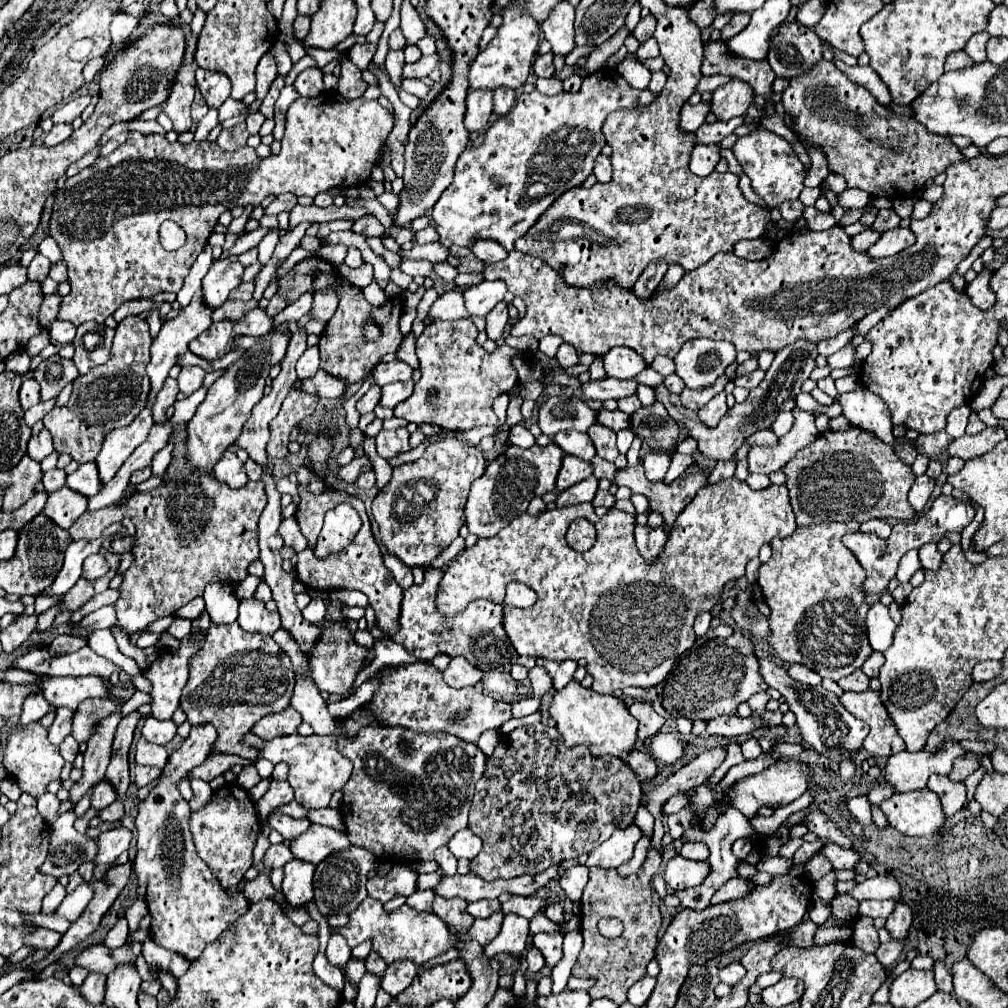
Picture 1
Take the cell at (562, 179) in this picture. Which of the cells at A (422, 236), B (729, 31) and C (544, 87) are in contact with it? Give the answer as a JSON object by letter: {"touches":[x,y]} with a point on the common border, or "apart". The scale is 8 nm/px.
{"A":{"touches":[438,233]},"B":"apart","C":{"touches":[548,95]}}

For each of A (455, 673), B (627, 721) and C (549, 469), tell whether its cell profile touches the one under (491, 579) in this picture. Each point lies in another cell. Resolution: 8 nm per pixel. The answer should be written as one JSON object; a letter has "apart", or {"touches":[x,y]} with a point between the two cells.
{"A":"apart","B":{"touches":[601,693]},"C":{"touches":[503,527]}}

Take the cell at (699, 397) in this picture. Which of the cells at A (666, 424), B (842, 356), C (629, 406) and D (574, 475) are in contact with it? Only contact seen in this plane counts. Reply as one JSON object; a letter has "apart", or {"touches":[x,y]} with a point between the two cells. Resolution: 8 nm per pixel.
{"A":"apart","B":"apart","C":"apart","D":"apart"}

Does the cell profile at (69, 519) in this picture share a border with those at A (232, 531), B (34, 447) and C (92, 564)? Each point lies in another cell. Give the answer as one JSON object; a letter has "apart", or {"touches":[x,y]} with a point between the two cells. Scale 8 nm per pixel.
{"A":{"touches":[77,519]},"B":"apart","C":"apart"}

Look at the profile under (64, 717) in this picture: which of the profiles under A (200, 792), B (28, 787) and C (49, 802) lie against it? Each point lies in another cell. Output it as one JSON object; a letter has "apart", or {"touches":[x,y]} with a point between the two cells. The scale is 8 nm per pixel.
{"A":"apart","B":{"touches":[50,742]},"C":"apart"}

